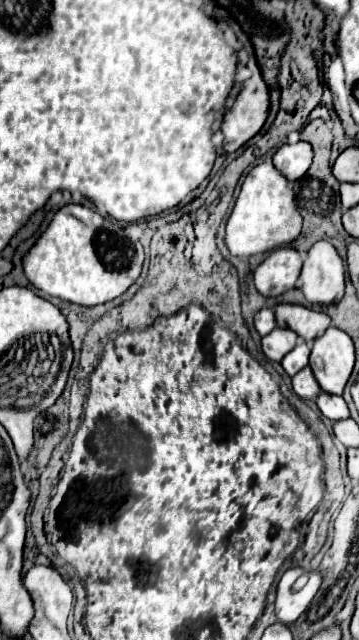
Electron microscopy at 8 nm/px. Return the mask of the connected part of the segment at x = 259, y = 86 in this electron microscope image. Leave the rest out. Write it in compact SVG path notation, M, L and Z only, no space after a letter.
M255 58L249 60L253 76L245 82L233 108L225 114L221 132L225 134L225 150L235 152L249 142L265 124L269 116L269 86L265 84Z

